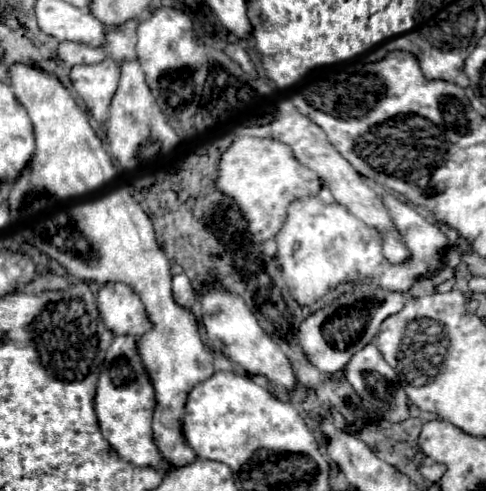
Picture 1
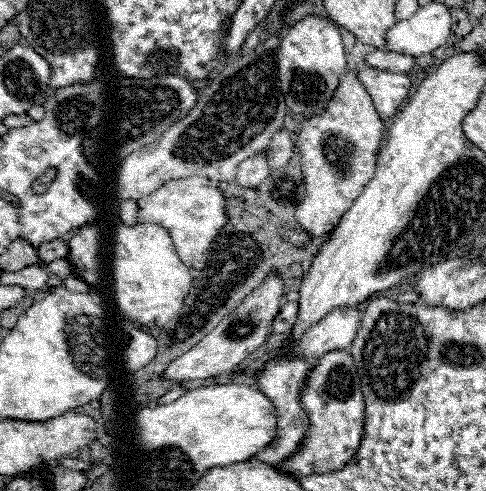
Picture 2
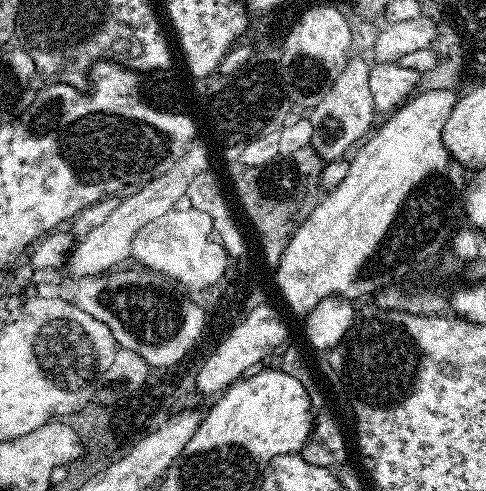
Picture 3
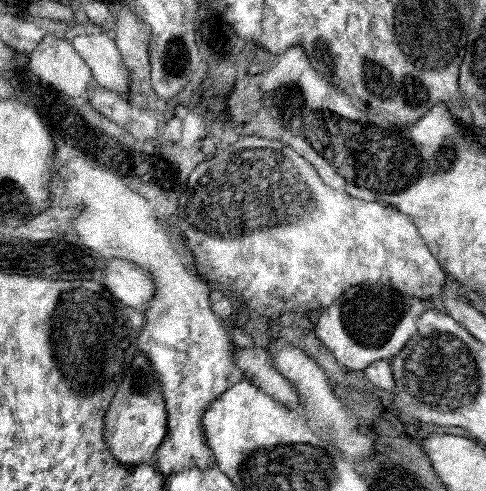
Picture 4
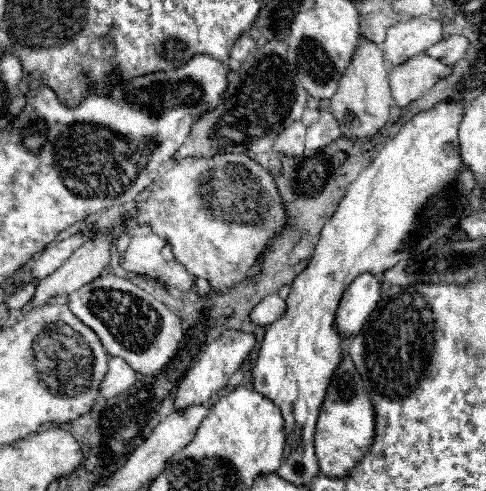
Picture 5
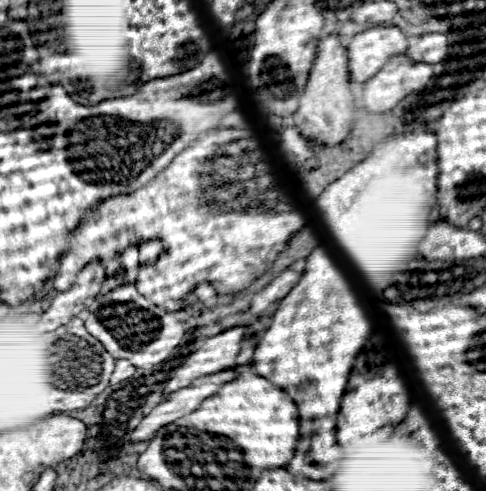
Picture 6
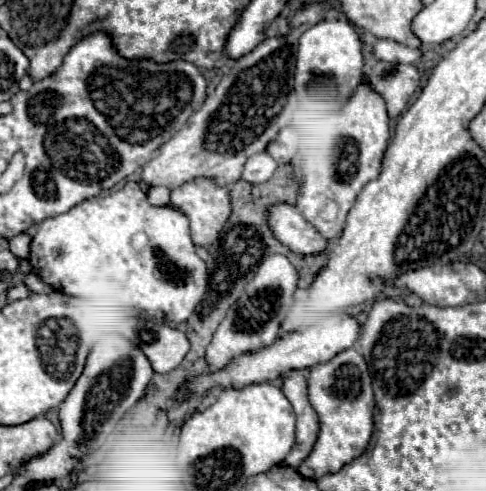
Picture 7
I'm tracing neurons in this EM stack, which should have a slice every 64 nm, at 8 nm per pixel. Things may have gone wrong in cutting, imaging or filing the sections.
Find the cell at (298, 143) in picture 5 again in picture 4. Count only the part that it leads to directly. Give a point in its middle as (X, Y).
(192, 128)

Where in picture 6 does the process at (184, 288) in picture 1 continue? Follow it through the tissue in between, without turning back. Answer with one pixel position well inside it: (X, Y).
(282, 285)

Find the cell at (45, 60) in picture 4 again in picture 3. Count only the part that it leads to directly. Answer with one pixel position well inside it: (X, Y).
(390, 83)

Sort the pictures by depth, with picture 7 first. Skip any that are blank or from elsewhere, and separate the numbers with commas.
7, 2, 1, 3, 5, 6, 4

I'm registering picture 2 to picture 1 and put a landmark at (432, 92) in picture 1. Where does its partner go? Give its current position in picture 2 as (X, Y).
(91, 99)

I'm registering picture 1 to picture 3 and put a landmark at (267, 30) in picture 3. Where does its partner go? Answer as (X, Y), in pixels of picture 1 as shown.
(224, 37)

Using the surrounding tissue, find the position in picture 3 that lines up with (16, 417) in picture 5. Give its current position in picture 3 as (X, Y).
(18, 416)

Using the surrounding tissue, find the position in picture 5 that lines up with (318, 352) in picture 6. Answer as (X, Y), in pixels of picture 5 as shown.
(298, 377)

